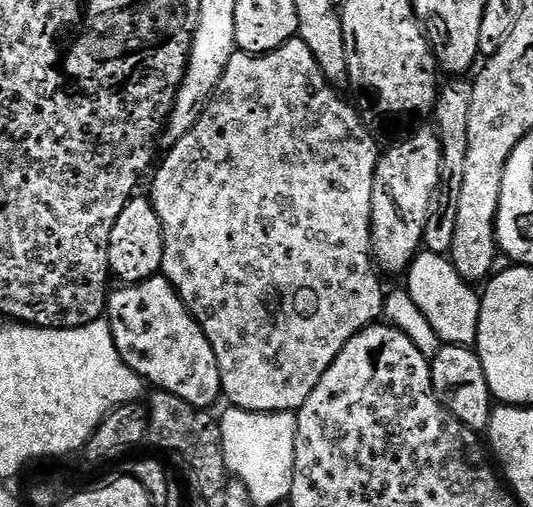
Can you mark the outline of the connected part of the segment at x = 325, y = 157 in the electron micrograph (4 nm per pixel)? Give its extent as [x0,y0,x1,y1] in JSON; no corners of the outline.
[148,39,384,413]

